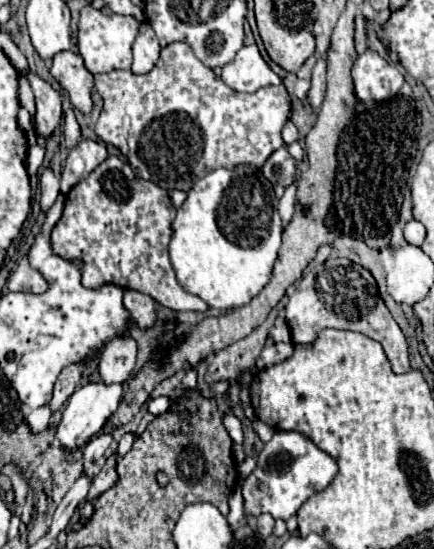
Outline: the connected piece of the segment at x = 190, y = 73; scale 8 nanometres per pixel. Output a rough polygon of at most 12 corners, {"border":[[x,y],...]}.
{"border":[[182,41],[96,73],[96,133],[188,191],[284,145],[284,85],[230,89]]}

